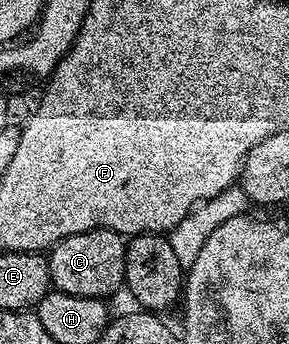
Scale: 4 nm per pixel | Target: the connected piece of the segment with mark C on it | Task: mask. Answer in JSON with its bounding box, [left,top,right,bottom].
[47,230,125,299]

